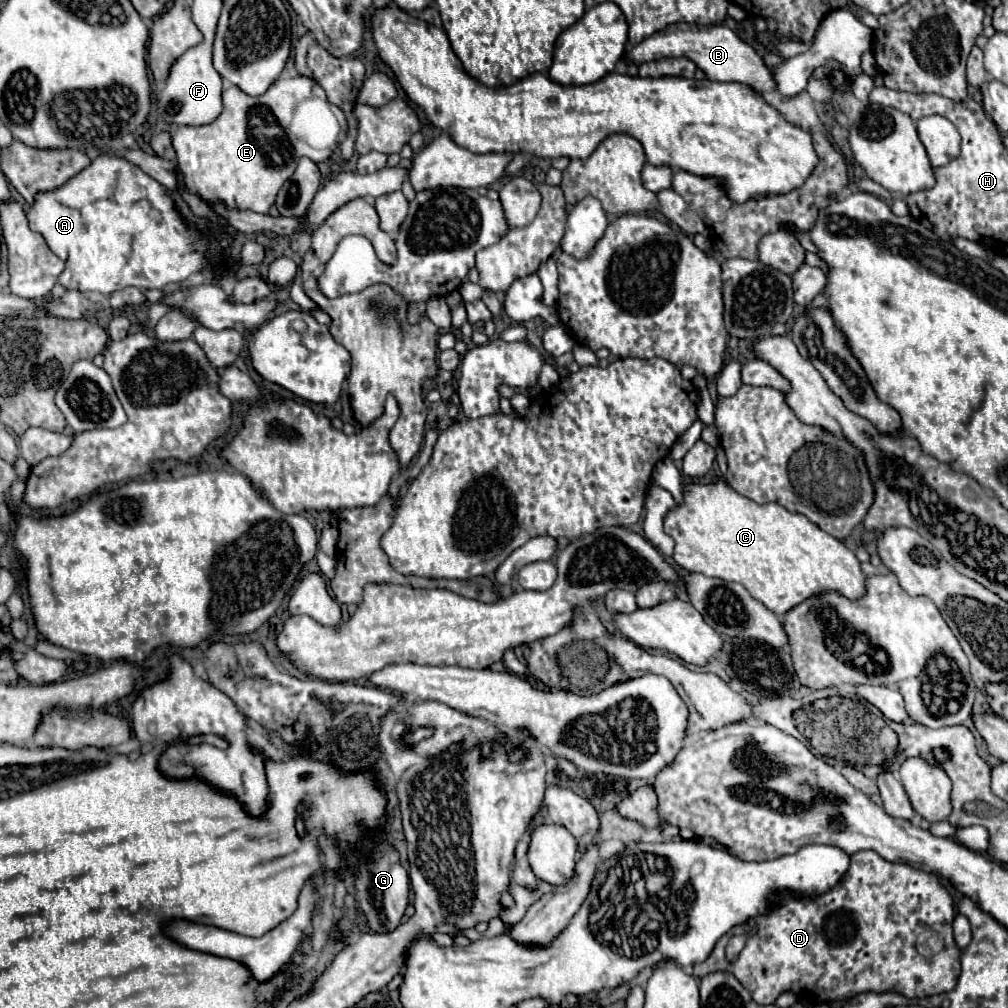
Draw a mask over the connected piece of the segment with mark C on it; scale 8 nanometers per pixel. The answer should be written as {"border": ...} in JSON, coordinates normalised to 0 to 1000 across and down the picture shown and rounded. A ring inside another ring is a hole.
{"border":[[[711,475],[711,477],[686,477],[686,479],[678,481],[676,487],[678,487],[678,497],[676,497],[674,501],[670,501],[668,505],[662,507],[662,511],[660,511],[660,515],[658,515],[658,521],[660,521],[660,529],[662,529],[664,533],[668,533],[668,537],[670,537],[668,555],[670,555],[670,559],[672,559],[674,563],[678,563],[680,566],[691,566],[691,568],[697,568],[697,570],[701,570],[701,572],[713,572],[713,574],[717,574],[717,576],[735,578],[735,580],[745,588],[747,594],[755,596],[755,598],[757,598],[763,606],[767,606],[771,612],[775,612],[777,608],[781,608],[783,604],[787,604],[789,600],[793,600],[795,596],[799,596],[801,592],[811,590],[811,588],[820,586],[820,584],[832,586],[834,590],[838,590],[838,592],[842,592],[842,594],[852,594],[852,592],[856,592],[856,588],[858,588],[858,570],[854,568],[852,557],[850,557],[850,553],[846,551],[846,547],[840,545],[832,535],[828,535],[828,533],[820,531],[818,527],[814,527],[813,523],[809,523],[809,519],[805,519],[799,511],[785,509],[785,507],[781,507],[777,501],[773,501],[771,497],[753,501],[753,499],[749,499],[749,497],[745,497],[745,495],[733,491],[731,487],[727,487],[717,475]]]}

